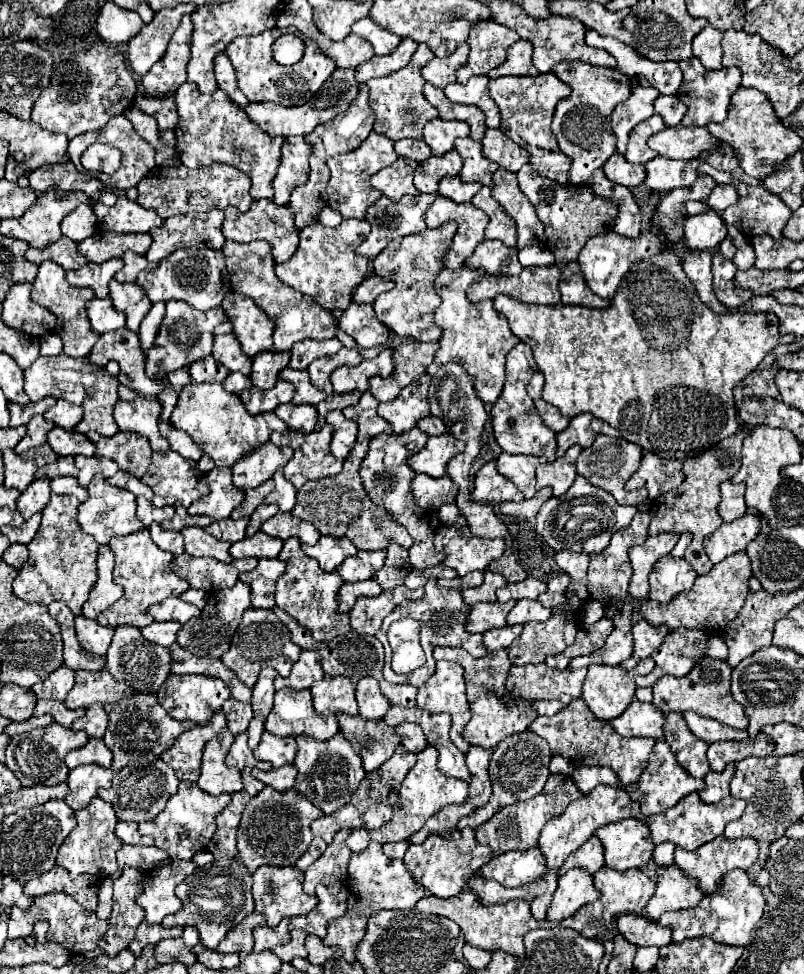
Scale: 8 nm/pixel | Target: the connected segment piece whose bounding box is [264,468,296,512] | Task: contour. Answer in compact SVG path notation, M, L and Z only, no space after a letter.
M278 468L278 472L272 476L272 480L274 480L274 490L266 496L266 504L278 504L280 506L280 510L282 512L290 512L292 508L294 508L294 504L296 504L296 488L282 476L282 470Z

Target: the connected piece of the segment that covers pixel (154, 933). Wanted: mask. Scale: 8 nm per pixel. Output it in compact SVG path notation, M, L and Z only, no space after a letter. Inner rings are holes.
M142 922L138 928L136 928L136 938L130 942L130 950L134 956L140 956L142 948L148 946L148 944L158 944L160 940L164 938L180 938L182 936L182 928L176 926L176 928L164 928L164 926L152 926L152 924L146 924Z

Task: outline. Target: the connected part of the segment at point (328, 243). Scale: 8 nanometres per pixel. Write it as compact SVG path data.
M344 218L342 224L334 228L324 226L322 222L308 224L308 228L300 230L300 244L294 256L284 264L276 264L278 278L290 288L312 296L322 308L346 310L348 304L352 302L354 290L366 278L368 258L358 256L354 248L360 246L368 230L370 224L366 220L352 220L352 218Z

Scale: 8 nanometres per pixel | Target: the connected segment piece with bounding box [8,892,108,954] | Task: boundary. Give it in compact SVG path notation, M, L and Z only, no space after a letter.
M56 892L56 894L46 894L46 896L34 898L32 906L26 908L26 910L12 908L10 910L10 922L8 922L8 938L26 938L26 936L30 936L32 926L40 920L46 920L50 924L48 940L62 944L72 954L84 954L88 950L94 950L98 946L98 940L108 930L108 922L98 920L96 914L86 912L76 900L72 900L72 896L68 896L64 892Z

